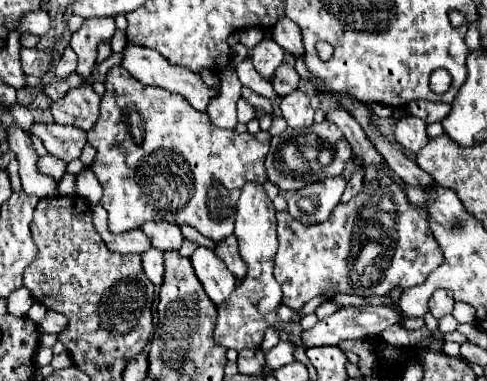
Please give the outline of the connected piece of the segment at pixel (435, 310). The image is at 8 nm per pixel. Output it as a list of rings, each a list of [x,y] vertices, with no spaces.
[[[437,289],[429,299],[429,311],[435,319],[441,319],[453,311],[453,293],[449,289]]]

